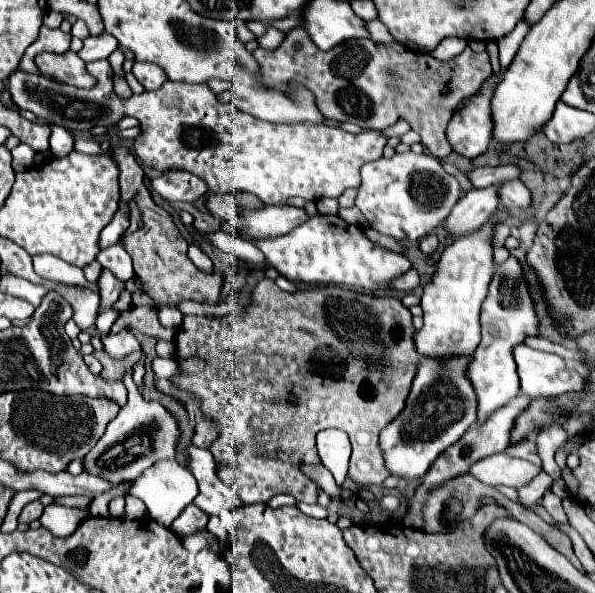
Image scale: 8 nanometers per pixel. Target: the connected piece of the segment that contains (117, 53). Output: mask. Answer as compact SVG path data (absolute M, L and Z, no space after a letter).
M116 48L110 56L108 56L108 62L112 66L112 70L118 74L118 76L124 76L124 70L122 70L122 62L124 62L124 50L122 48Z

